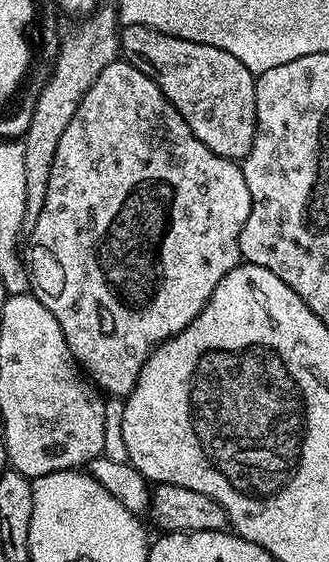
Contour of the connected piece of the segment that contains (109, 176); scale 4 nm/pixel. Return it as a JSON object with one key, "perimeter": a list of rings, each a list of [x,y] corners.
{"perimeter":[[[118,59],[99,71],[99,79],[95,79],[87,95],[83,95],[71,123],[67,123],[67,131],[63,131],[63,139],[59,139],[59,147],[55,147],[51,179],[47,183],[47,199],[43,199],[43,211],[39,211],[39,223],[35,223],[35,231],[27,237],[27,268],[32,288],[40,294],[43,307],[47,307],[47,311],[51,311],[55,319],[59,319],[67,347],[71,347],[71,355],[81,366],[86,378],[102,394],[118,399],[128,397],[139,379],[143,363],[157,350],[157,346],[186,329],[211,299],[219,279],[223,279],[227,271],[242,264],[237,240],[239,231],[243,231],[243,223],[247,223],[247,215],[251,215],[252,206],[251,191],[247,191],[247,179],[243,179],[240,164],[215,155],[215,151],[211,151],[207,143],[195,139],[183,115],[175,111],[160,87],[147,79],[147,75],[139,71],[139,67],[135,67],[130,61]]]}

